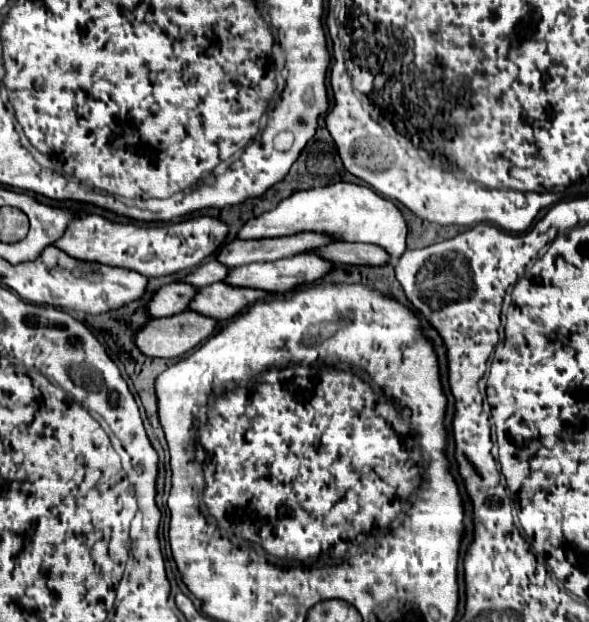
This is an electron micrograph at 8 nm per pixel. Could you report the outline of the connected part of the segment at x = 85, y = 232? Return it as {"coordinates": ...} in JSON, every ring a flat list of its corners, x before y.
{"coordinates":[[92,214,92,216,86,216,86,218,80,218,80,220,74,220,68,228,66,228,66,232,62,234,62,238,58,238,56,240,56,244,52,244,52,246,56,246,58,250,64,250,64,254,68,254,68,256,72,256,72,258,78,258,78,260,86,260,86,262,100,262,100,264,108,264,108,266,116,266,116,268,126,268,126,270,134,270,134,272,140,272,142,276,168,276,168,274,176,274,176,272,190,272,192,268,196,268,206,256,210,256,222,242,224,242,224,236,226,236,226,232,228,232,228,226,222,222,222,220,216,220,216,218,208,218,208,216,200,216,200,218,192,218,192,220,182,220,182,222,178,222,178,224,168,224,168,226,148,226,148,228,138,228,138,226,134,226,132,222,112,222,112,220,106,220,106,218,102,218,102,216,98,216,98,214]]}

